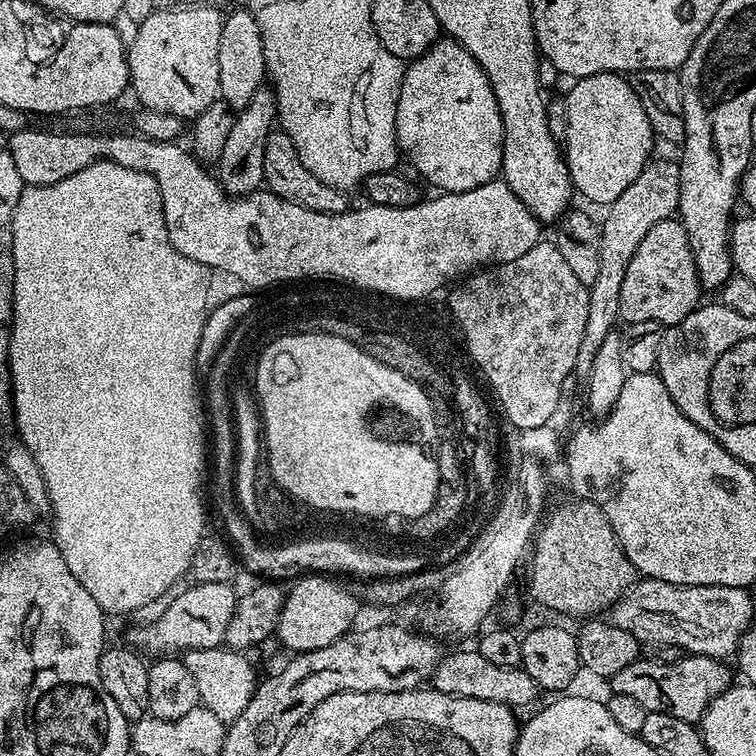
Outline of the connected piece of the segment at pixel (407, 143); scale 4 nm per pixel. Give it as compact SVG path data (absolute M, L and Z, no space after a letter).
M451 38L437 39L432 47L427 48L417 60L411 61L405 67L402 86L398 94L398 106L396 107L396 143L401 153L408 152L408 160L436 187L436 190L444 192L465 192L474 190L478 186L488 184L491 180L501 175L504 167L504 127L502 126L502 114L498 110L498 102L494 98L494 90L478 62L474 62L472 55L465 50L456 40Z

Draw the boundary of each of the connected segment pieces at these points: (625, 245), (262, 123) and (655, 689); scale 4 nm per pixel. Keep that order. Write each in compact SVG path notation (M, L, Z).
M653 159L642 170L642 174L618 196L615 202L607 207L600 224L600 267L596 281L589 287L586 327L583 330L581 345L578 346L578 355L575 359L576 378L587 379L599 347L619 321L621 284L630 258L633 257L652 226L658 221L671 219L675 215L679 209L680 196L679 163Z
M262 86L246 107L235 113L230 134L226 134L226 146L218 161L218 179L229 196L246 196L264 184L264 151L269 132L277 123L276 94L271 87Z
M691 654L681 655L680 659L670 662L641 658L610 678L611 691L617 696L634 698L634 702L640 703L647 712L661 712L674 718L699 722L710 702L733 683L724 664L727 663L723 659L714 656Z

